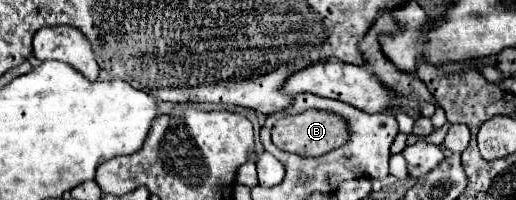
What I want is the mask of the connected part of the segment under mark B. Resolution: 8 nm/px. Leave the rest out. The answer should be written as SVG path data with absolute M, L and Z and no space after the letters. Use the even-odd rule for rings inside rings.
M305 110L297 116L285 116L283 120L279 120L271 132L273 144L281 150L299 154L299 156L319 156L323 152L331 152L335 148L339 148L341 144L345 144L349 140L351 132L349 132L349 124L347 120L339 118L335 112L327 112L327 110Z

